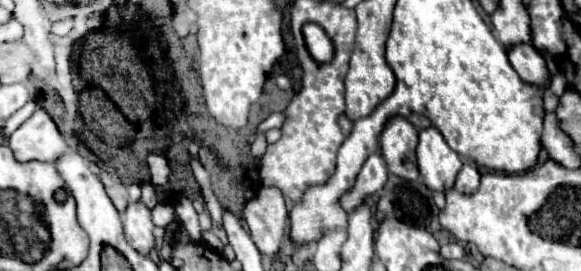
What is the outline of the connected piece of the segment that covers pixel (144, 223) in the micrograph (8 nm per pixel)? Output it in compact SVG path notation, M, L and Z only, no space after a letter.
M132 203L122 215L122 225L126 233L126 241L140 253L148 255L154 249L154 223L150 217L150 209L144 203Z

